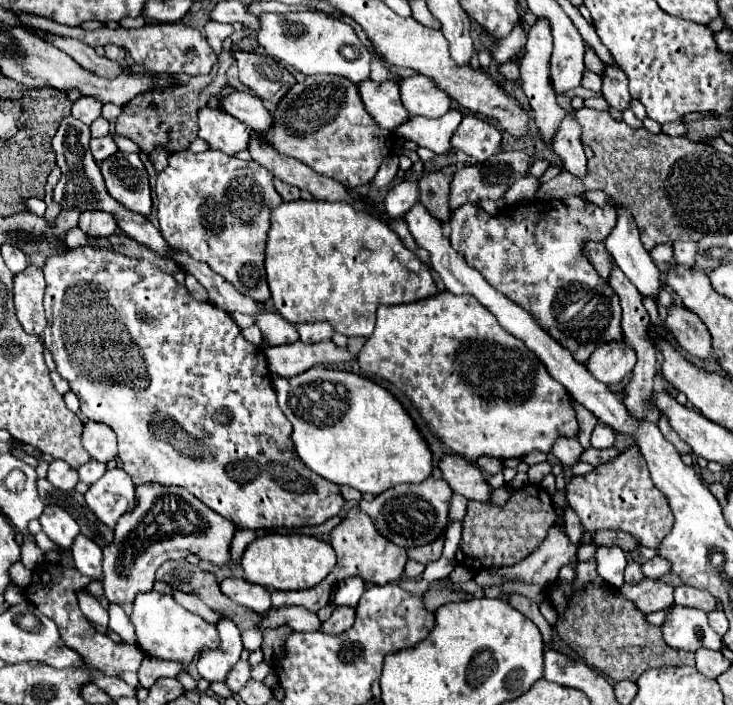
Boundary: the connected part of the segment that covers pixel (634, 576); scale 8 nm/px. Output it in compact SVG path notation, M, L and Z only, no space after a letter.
M630 562L630 564L626 566L626 572L624 572L626 584L636 584L636 582L640 582L642 578L644 578L644 576L642 576L642 572L640 572L640 564Z

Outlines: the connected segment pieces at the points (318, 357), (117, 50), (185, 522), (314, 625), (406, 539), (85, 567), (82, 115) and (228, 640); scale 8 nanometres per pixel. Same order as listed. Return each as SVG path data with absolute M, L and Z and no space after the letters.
M298 340L294 344L268 346L264 348L264 354L268 360L268 370L284 378L292 378L314 366L328 366L356 358L346 348L338 348L332 340L318 344L304 344Z
M106 44L106 46L104 46L104 50L106 50L106 58L108 58L108 60L114 60L114 62L124 64L126 50L124 50L122 46L116 46L116 44Z
M146 484L136 488L136 506L128 514L120 518L120 522L114 528L114 542L104 548L104 596L108 602L116 604L130 604L134 602L136 594L140 592L150 592L154 584L154 574L156 570L166 562L166 560L180 560L186 558L188 554L198 554L202 560L208 560L218 566L232 566L230 556L230 542L234 536L236 528L232 522L226 518L220 518L214 510L208 510L198 498L188 494L188 490L178 488L178 486L156 486L156 484Z
M284 606L284 608L272 608L266 618L260 622L262 628L278 628L282 624L288 624L294 632L314 632L320 630L320 620L314 612L308 612L302 606Z
M426 478L420 484L400 484L392 490L386 490L384 494L376 496L372 502L362 500L358 506L364 514L368 514L376 526L376 530L388 538L390 542L410 548L410 546L422 546L432 542L446 526L448 522L448 502L452 496L452 488L448 482Z
M78 536L72 544L72 556L80 574L86 574L94 580L102 578L102 550L100 546L96 546L96 542L92 542L86 536Z
M82 96L72 104L72 116L82 120L84 124L92 124L100 116L100 110L102 110L102 102L88 96Z
M220 620L216 624L220 632L220 648L216 650L204 650L198 656L198 672L204 680L212 682L226 682L226 676L230 674L232 666L240 660L242 652L242 638L240 630L232 620Z

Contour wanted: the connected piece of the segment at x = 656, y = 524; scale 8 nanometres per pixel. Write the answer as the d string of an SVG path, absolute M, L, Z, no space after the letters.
M628 446L612 462L596 466L584 476L572 476L566 484L568 506L578 514L586 532L596 530L620 530L630 534L638 546L658 548L662 538L672 530L672 510L668 510L668 498L656 490L650 478L648 464L640 454L640 446Z

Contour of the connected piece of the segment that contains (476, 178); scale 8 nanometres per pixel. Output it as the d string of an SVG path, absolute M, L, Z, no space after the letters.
M498 152L482 164L464 166L458 170L450 182L450 210L456 210L462 204L478 204L480 200L498 200L502 194L518 180L528 174L530 156L524 152Z

